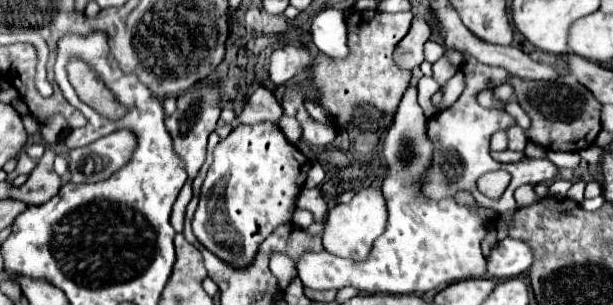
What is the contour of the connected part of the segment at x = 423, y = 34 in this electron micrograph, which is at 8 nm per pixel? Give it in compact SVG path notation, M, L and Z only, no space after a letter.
M413 19L409 33L399 41L399 45L395 47L395 55L393 59L397 61L397 65L401 69L413 71L415 67L419 67L425 61L425 53L423 53L423 45L431 35L431 25L427 19Z

